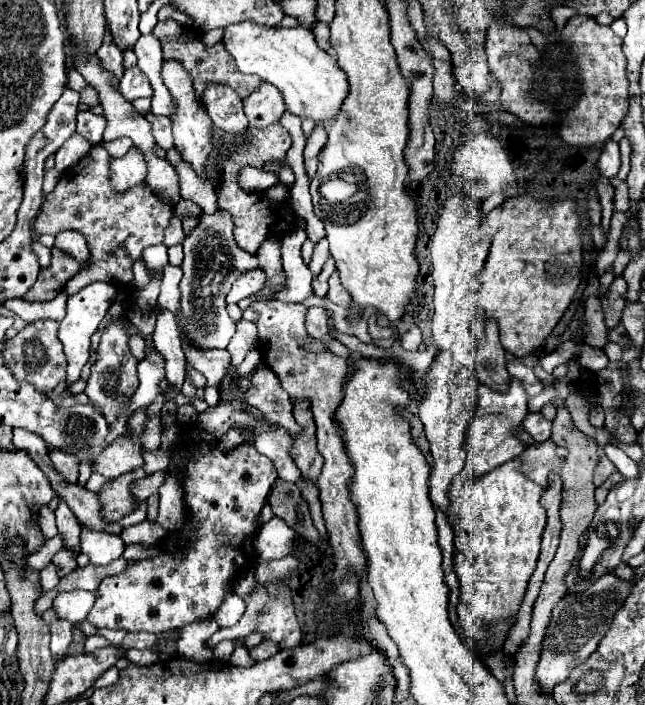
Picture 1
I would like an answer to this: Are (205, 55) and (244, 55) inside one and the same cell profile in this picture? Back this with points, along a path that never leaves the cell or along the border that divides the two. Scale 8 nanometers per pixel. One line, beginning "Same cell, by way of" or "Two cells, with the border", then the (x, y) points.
Two cells, with the border (222, 41), (225, 44), (226, 50), (234, 57), (240, 72), (258, 75), (263, 81)

